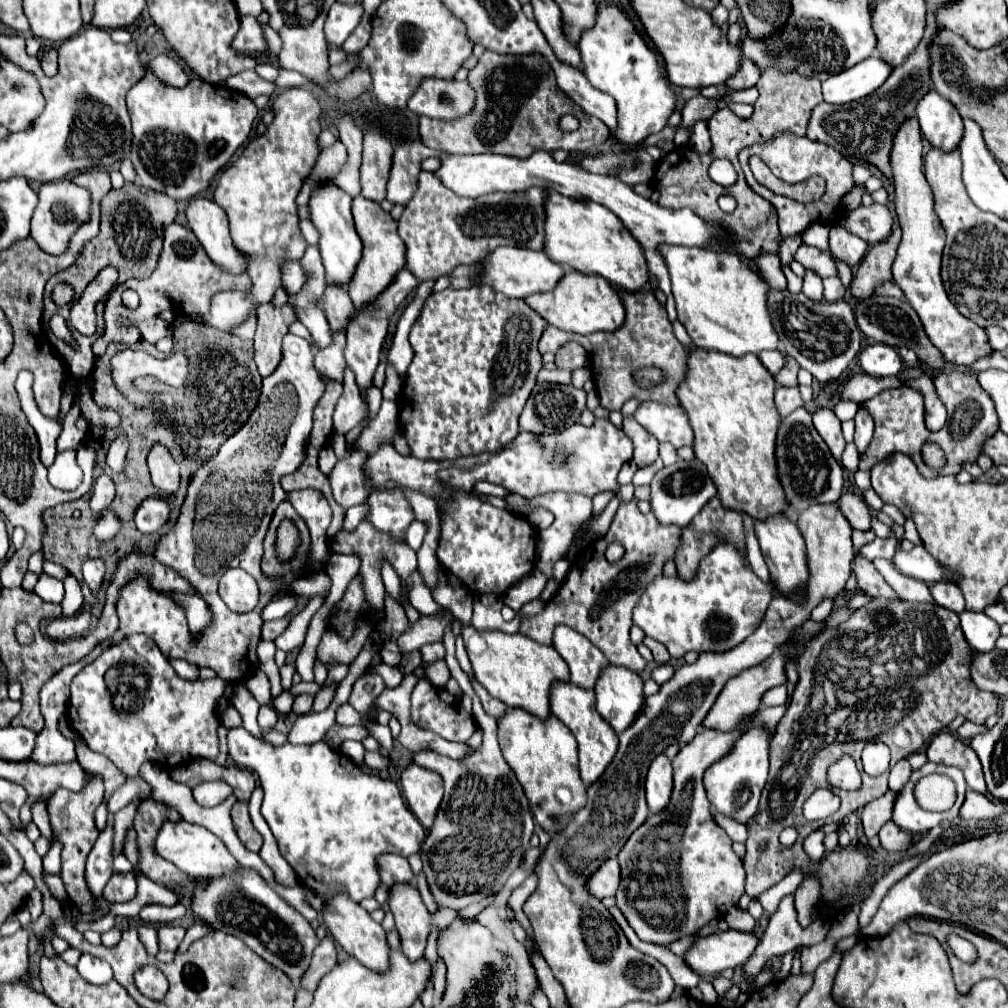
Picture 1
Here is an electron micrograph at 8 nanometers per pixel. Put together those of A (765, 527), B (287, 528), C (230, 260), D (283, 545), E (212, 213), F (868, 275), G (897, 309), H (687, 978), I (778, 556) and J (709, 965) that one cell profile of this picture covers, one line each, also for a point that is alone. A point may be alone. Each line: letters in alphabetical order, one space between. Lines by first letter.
A I
B D
C E
F
G
H
J

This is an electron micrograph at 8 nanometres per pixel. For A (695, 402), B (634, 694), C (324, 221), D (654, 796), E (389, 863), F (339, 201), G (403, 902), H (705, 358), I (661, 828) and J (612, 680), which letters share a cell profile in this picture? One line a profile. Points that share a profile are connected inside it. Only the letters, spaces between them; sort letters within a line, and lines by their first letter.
A H
B J
C F
D
E
G
I

